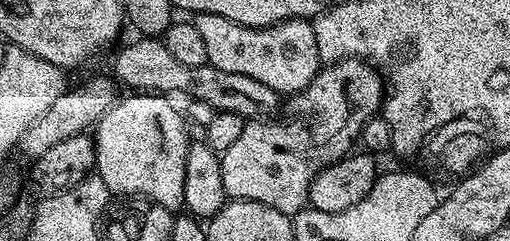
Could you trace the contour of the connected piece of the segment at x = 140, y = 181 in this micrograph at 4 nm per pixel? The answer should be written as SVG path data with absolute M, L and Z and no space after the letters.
M131 92L128 98L120 97L109 112L94 127L95 164L97 177L103 181L105 188L115 196L138 196L156 202L166 210L175 212L183 206L185 196L185 156L189 139L186 132L184 115L170 102L170 97L162 93Z

